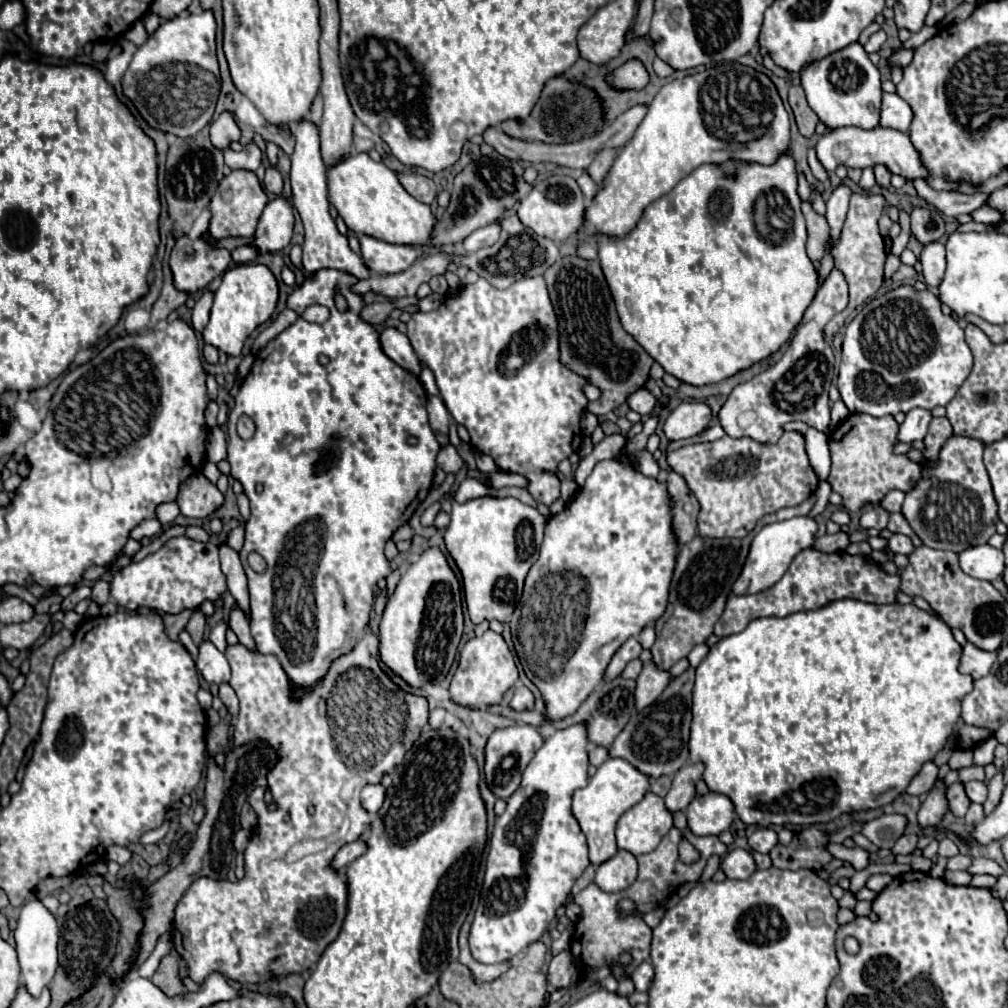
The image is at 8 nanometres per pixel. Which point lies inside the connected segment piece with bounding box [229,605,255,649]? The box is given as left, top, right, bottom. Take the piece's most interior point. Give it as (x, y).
(238, 621)

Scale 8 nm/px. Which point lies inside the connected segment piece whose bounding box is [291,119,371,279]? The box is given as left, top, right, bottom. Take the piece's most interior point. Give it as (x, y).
(324, 246)

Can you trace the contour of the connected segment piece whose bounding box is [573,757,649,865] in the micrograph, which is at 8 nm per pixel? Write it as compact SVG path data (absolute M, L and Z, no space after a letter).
M621 757L605 759L597 769L597 773L589 779L589 785L585 789L575 791L573 815L587 837L589 859L593 865L601 865L603 861L611 859L617 853L615 823L627 809L639 803L647 791L649 791L649 777L645 773L639 773L639 769L635 769L629 761L623 761Z

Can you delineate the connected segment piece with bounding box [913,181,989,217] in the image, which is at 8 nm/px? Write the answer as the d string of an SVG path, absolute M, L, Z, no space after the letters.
M913 181L913 185L921 199L937 207L943 215L951 215L951 217L957 217L961 213L973 213L979 207L987 205L989 201L989 193L963 195L963 193L953 193L953 191L935 191L925 181Z

